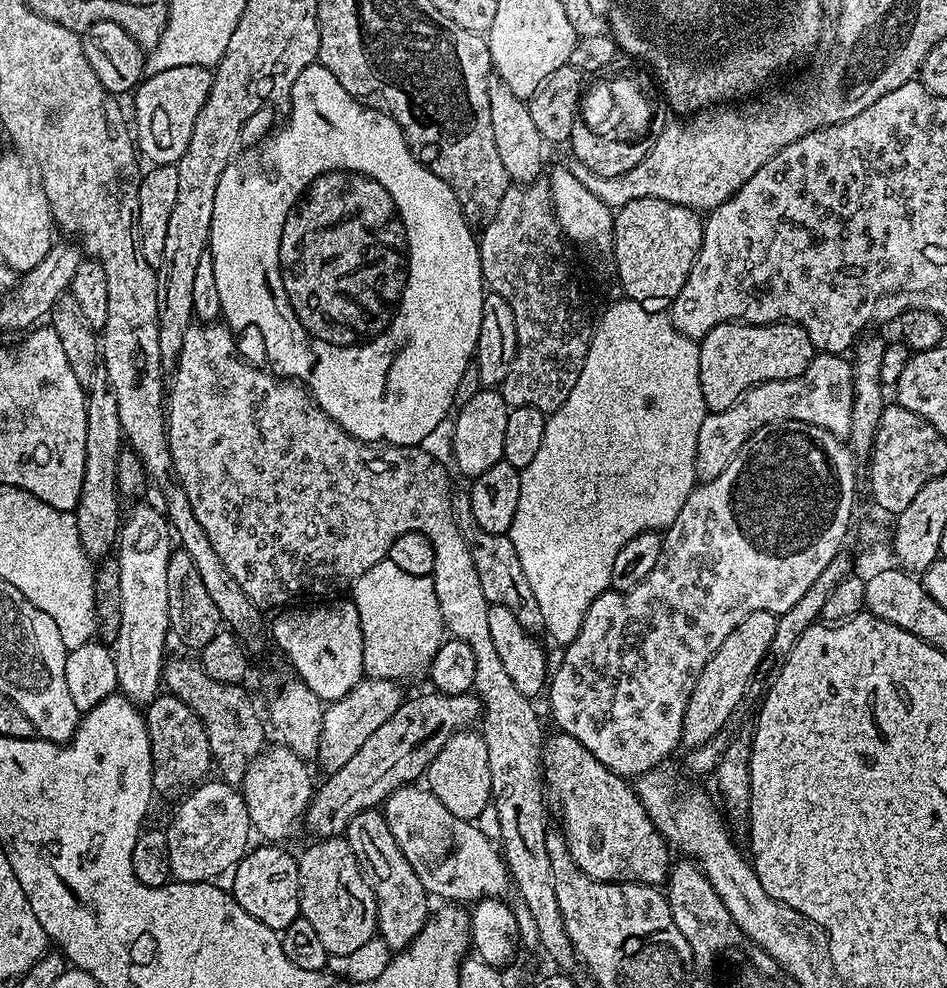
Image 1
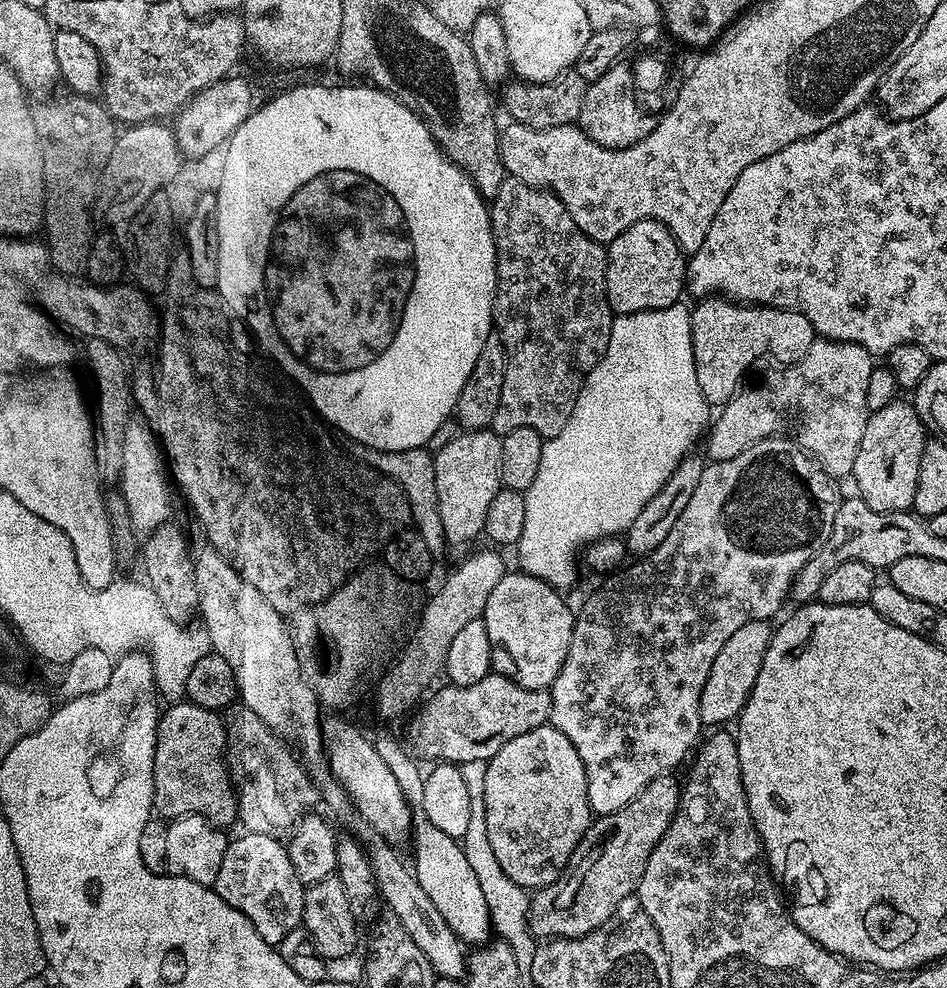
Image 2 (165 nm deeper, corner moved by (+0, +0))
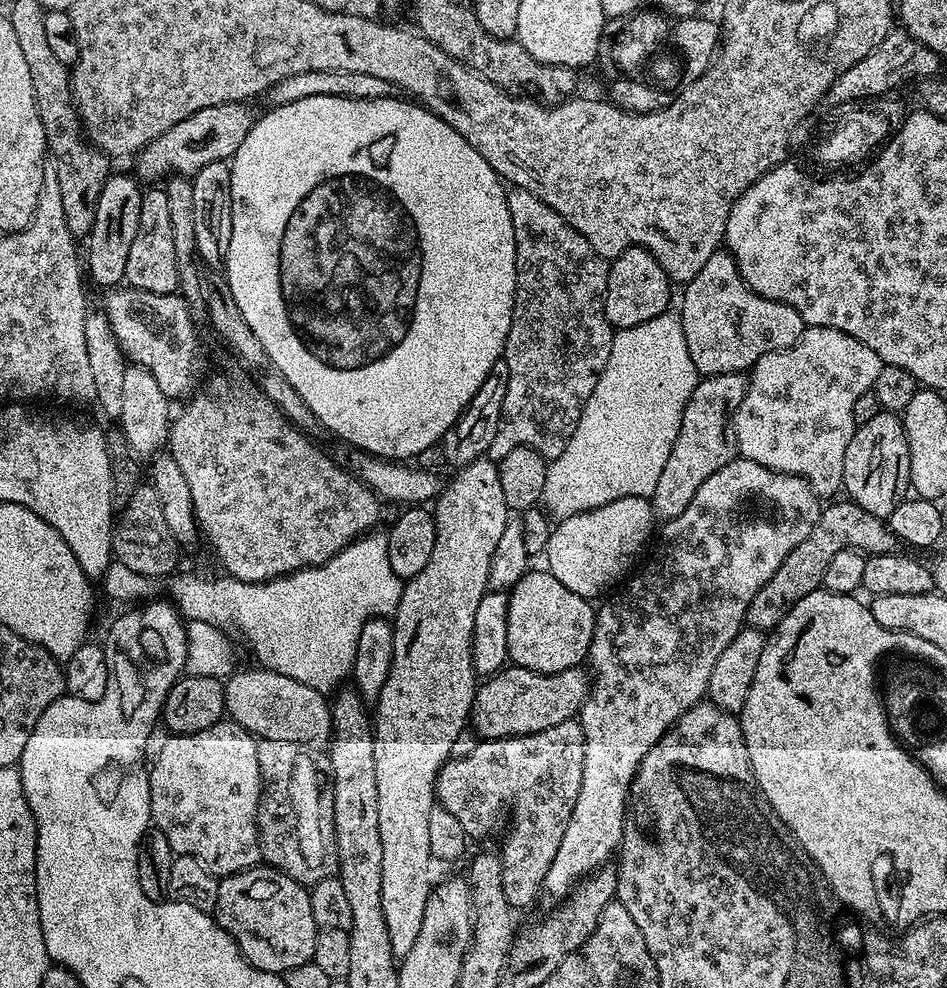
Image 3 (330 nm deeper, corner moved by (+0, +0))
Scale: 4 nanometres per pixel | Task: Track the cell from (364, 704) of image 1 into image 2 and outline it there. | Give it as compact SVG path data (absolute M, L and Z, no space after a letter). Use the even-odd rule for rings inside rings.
M476 552L429 598L428 605L420 616L416 637L405 646L400 664L394 665L376 688L378 715L392 720L403 712L411 713L425 699L426 693L433 687L432 679L436 675L439 677L444 671L446 654L450 654L450 642L454 642L454 634L458 634L458 630L462 630L466 622L474 622L483 617L486 602L489 601L494 586L502 582L505 571L506 565L498 553Z

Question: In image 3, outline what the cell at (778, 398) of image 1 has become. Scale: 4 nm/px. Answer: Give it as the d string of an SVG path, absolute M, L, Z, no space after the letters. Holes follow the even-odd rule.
M805 327L804 333L800 335L800 340L797 344L790 346L786 350L774 350L770 354L762 354L762 358L758 358L756 363L752 365L750 375L748 376L748 389L732 419L731 430L736 442L737 453L743 459L758 462L775 472L785 472L791 476L804 477L817 496L821 498L832 496L836 491L839 493L844 486L846 450L850 446L850 438L856 433L858 427L854 422L854 405L857 404L858 398L862 398L862 394L872 391L874 382L878 378L878 370L881 367L878 354L874 350L870 350L870 346L858 342L858 338L854 338L842 330L834 330L833 328Z

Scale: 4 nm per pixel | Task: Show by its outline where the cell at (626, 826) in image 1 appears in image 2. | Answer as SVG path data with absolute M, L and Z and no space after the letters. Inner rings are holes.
M551 723L538 726L534 730L526 730L526 734L518 734L494 754L492 760L487 761L488 770L486 772L486 829L489 834L490 844L494 850L494 856L498 858L498 863L510 881L527 890L539 890L550 886L559 878L564 868L571 858L572 851L578 847L580 840L587 834L587 830L594 821L594 813L588 797L588 783L586 782L586 770L582 766L582 758L578 758L578 750L574 750L574 742L562 734L562 730L552 727Z

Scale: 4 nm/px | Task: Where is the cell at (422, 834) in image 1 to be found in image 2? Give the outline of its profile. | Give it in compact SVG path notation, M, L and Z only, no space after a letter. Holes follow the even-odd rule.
M328 714L321 719L320 736L324 740L324 754L328 761L328 769L332 771L332 776L337 782L348 791L352 798L353 809L362 817L365 822L372 824L382 838L386 838L389 844L401 846L400 844L409 843L413 835L414 812L405 798L403 790L398 786L398 778L390 774L390 766L382 762L382 757L376 753L376 745L371 739L368 740L351 724L348 720L343 720L340 714Z

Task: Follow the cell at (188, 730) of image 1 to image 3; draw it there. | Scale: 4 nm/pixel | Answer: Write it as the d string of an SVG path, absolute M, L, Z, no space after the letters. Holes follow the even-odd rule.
M225 718L206 730L181 736L172 734L167 738L169 740L161 746L156 761L153 764L151 761L148 773L154 827L166 834L166 842L176 856L194 857L217 878L257 867L262 860L260 831L256 825L262 791L260 767L256 757L257 737L247 732L241 724Z

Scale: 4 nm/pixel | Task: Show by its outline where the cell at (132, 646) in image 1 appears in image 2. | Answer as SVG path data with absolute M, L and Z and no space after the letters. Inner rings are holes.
M129 422L126 426L126 438L122 438L122 470L120 471L118 490L122 494L122 498L126 498L130 526L137 537L149 536L155 528L162 526L169 519L168 486L170 488L163 461L160 462L156 457L147 430L136 422Z

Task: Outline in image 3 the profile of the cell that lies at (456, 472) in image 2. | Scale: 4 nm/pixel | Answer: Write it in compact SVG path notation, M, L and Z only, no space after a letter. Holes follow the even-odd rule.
M481 458L470 462L464 468L455 469L451 473L452 481L441 487L440 495L434 501L436 517L436 537L434 538L434 554L430 554L430 562L422 566L422 570L404 584L404 592L392 620L394 630L394 658L390 662L390 674L386 678L386 686L382 686L379 696L375 697L374 708L374 770L378 777L378 834L382 834L382 914L386 917L386 931L390 933L392 953L398 958L410 954L414 942L418 938L418 930L422 930L422 918L426 914L426 902L434 887L432 867L434 861L430 854L430 837L428 836L430 810L438 807L436 799L436 779L442 766L457 751L456 743L464 732L464 723L469 723L476 703L478 677L472 665L472 635L474 634L474 614L478 611L478 602L482 602L485 592L489 591L490 562L494 558L494 550L498 550L498 542L502 539L502 530L506 530L510 519L510 509L506 506L506 498L502 495L502 482L497 461Z

